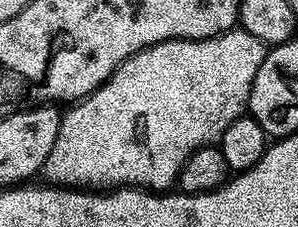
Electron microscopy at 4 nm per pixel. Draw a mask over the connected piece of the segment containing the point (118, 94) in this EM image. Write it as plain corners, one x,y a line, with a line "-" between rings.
231,30
221,36
209,36
206,40
166,40
162,44
153,44
143,52
138,52
132,59
126,60
110,76
106,83
101,84
91,96
77,101
73,106
62,112
60,134
56,134
56,146
52,146
52,154
48,154
48,162
44,162
41,175
46,176
45,183
50,186
65,186
83,190
113,190
115,188
144,188
147,190
170,190
175,187
184,162
198,148
217,145
222,139
224,130
232,126
237,116
247,111
250,103
252,82
256,78
256,70
260,70
260,62
264,62
268,48
260,38
241,30

